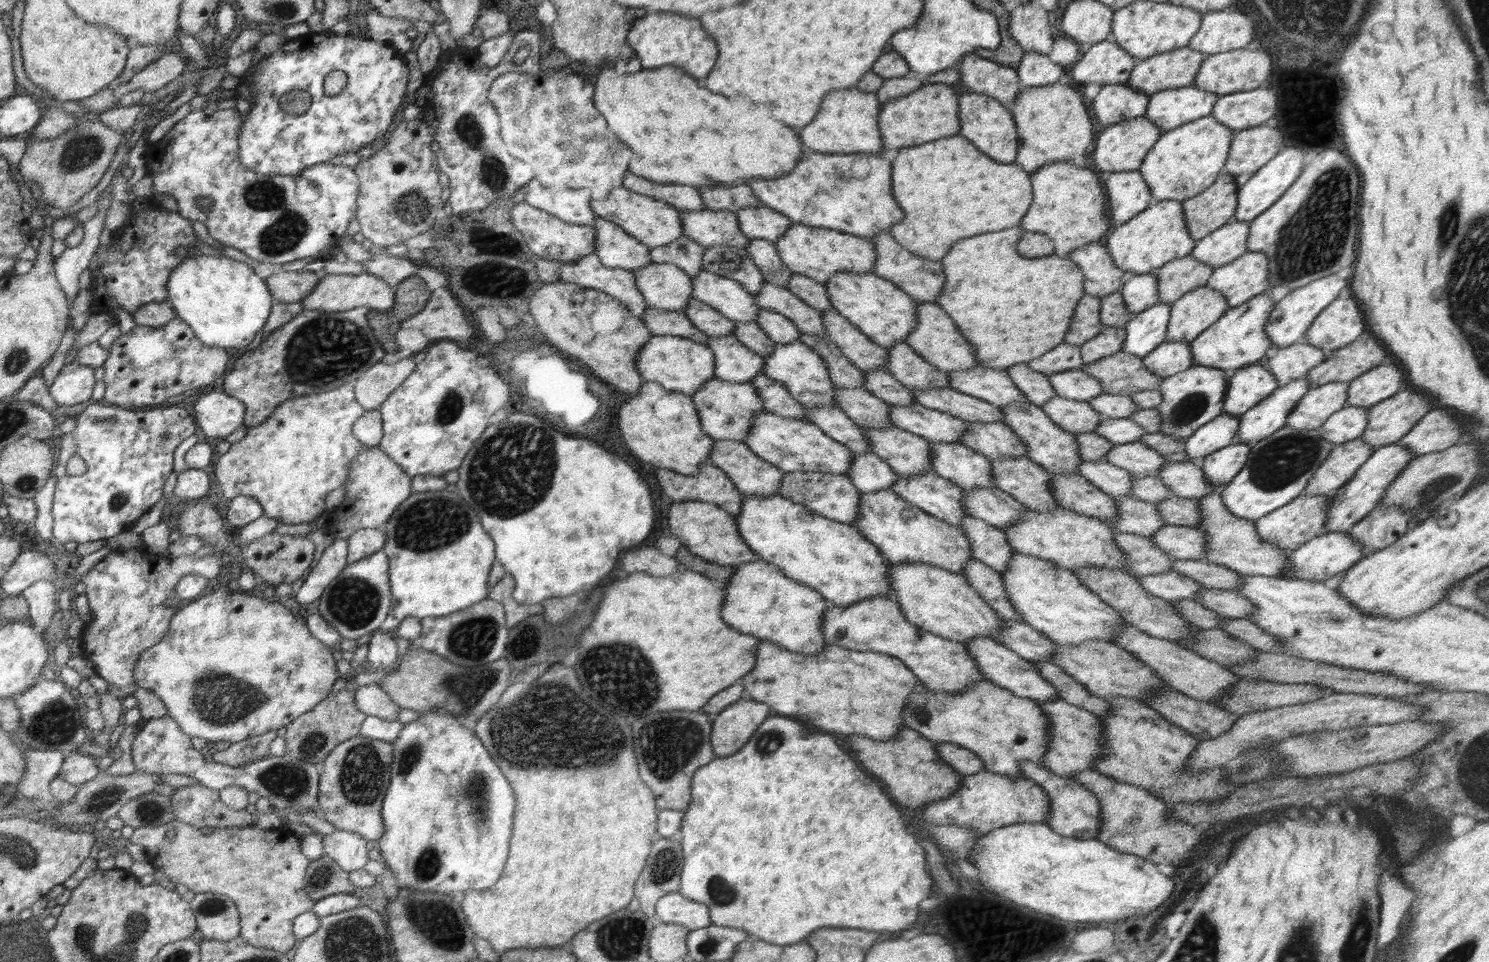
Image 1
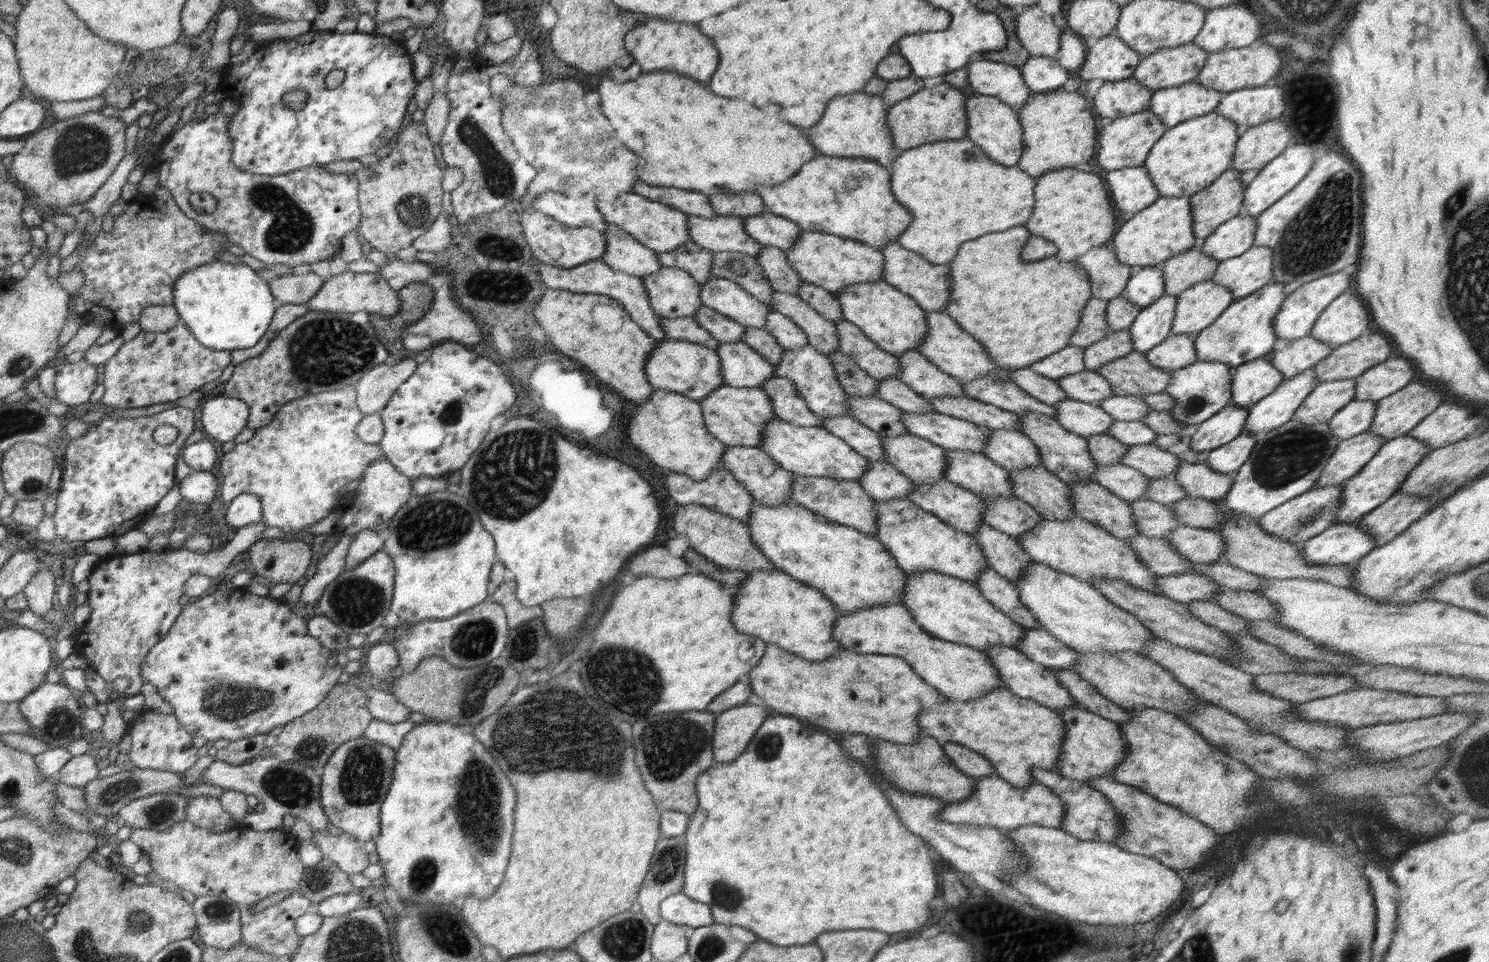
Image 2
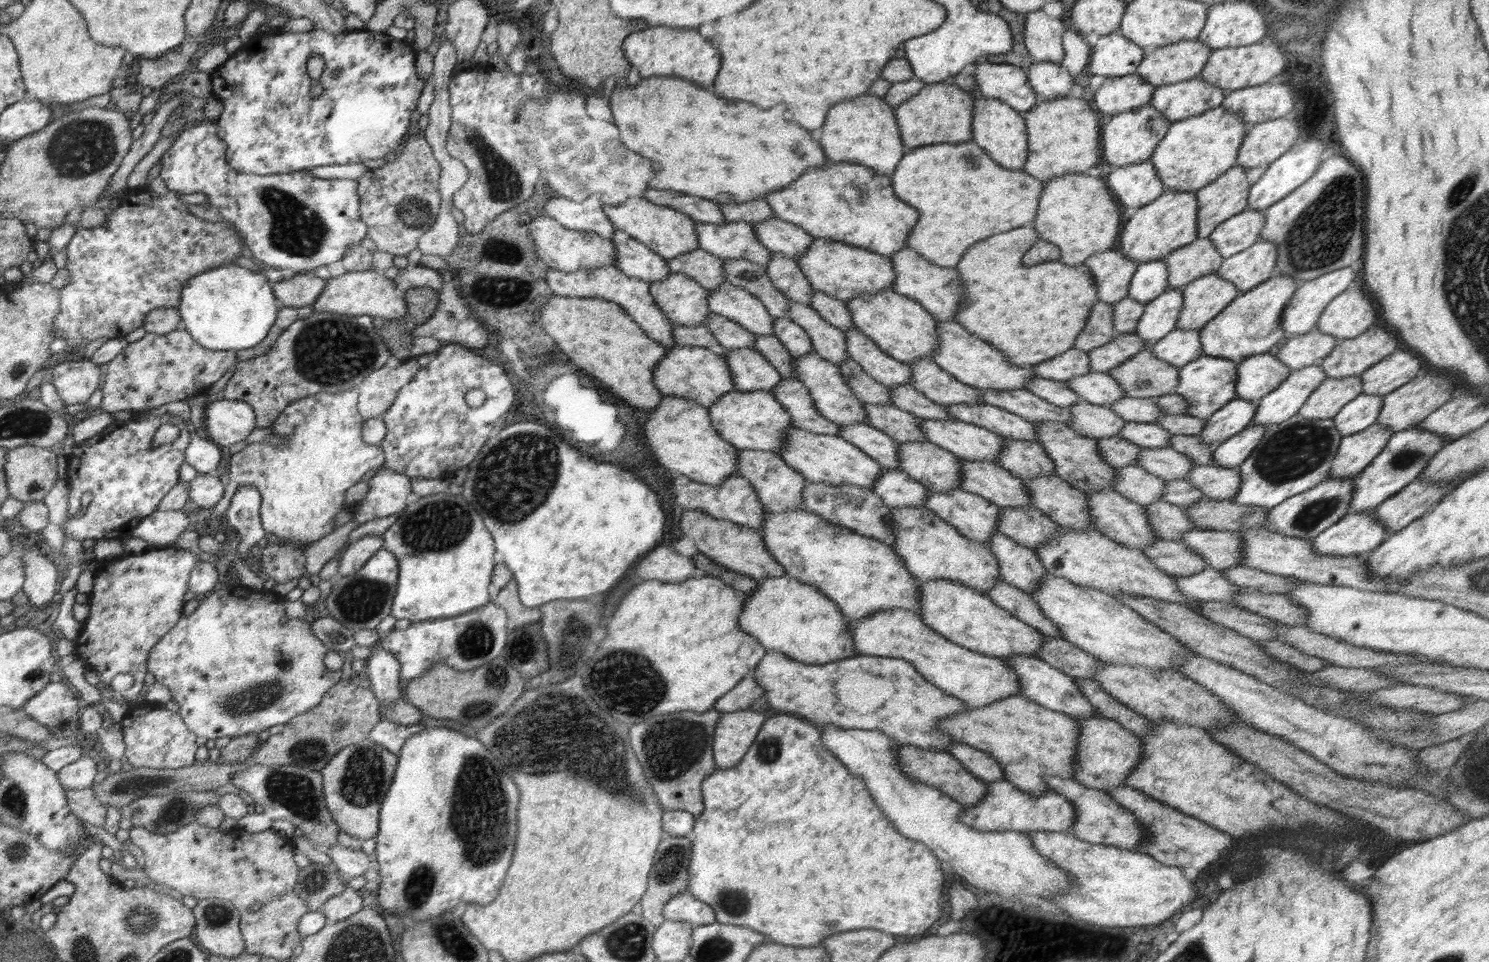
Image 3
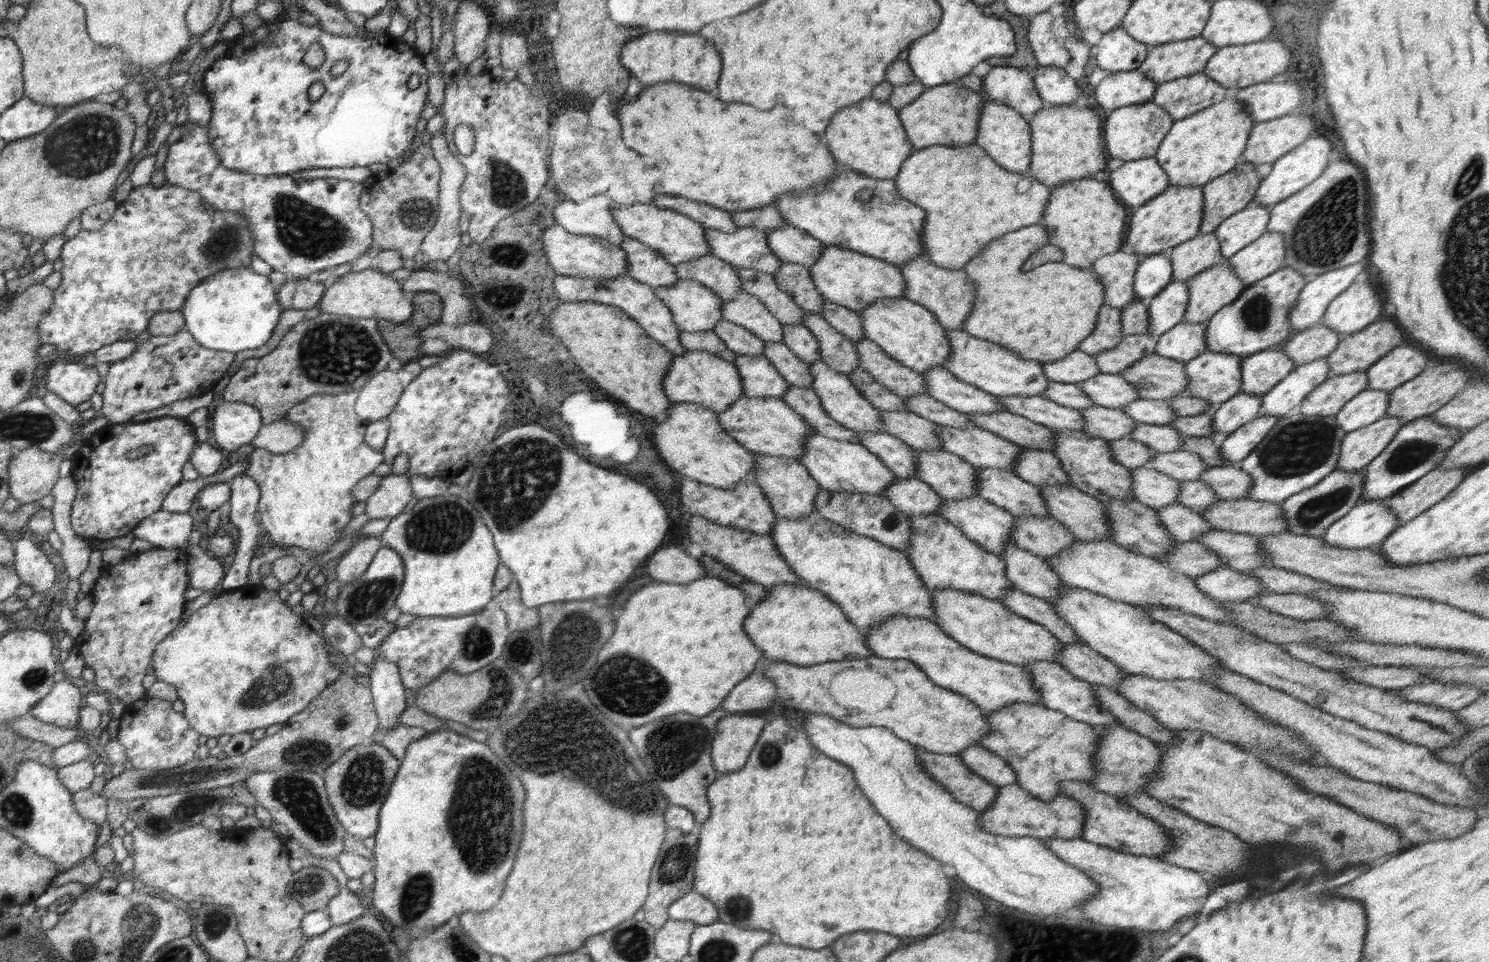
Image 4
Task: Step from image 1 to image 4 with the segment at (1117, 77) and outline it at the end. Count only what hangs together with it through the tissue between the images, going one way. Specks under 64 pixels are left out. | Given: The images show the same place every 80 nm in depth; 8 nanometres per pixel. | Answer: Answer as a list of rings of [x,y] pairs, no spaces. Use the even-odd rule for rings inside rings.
[[[1121,26],[1103,33],[1096,48],[1096,64],[1111,73],[1137,70],[1149,55],[1147,44],[1134,40]]]

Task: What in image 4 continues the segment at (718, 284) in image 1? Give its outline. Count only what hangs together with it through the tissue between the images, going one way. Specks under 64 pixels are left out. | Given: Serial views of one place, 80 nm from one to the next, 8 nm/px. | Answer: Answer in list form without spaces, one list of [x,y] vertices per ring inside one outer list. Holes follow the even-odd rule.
[[[740,291],[733,299],[723,301],[723,319],[748,329],[765,342],[782,342],[783,323],[757,296]]]

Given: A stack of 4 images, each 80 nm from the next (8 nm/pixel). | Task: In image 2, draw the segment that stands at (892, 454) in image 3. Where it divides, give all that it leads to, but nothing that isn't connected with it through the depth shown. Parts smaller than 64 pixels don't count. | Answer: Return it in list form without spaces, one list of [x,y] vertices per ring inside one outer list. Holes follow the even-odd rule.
[[[850,415],[821,417],[823,428],[846,441],[856,452],[875,461],[883,460],[883,437]]]

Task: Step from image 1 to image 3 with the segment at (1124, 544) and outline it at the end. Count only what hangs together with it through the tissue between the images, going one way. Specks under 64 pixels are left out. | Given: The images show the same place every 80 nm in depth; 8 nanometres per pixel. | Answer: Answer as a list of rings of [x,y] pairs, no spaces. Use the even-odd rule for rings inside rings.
[[[1158,539],[1142,551],[1158,569],[1176,577],[1192,576],[1210,568],[1202,556],[1192,552],[1182,540]]]

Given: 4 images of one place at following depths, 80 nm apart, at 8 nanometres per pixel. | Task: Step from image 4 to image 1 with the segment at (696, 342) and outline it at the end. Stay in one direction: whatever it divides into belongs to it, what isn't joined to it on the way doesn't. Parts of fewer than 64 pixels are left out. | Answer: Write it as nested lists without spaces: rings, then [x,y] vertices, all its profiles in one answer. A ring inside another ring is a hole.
[[[647,307],[641,320],[655,336],[680,336],[703,345],[708,339],[708,336],[696,329],[686,313],[682,311],[665,311]]]

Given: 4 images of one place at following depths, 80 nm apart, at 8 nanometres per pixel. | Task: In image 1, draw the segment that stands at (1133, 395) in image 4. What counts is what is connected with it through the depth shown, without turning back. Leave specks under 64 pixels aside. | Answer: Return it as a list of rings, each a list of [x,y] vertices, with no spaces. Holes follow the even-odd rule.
[[[1081,369],[1057,372],[1048,377],[1055,394],[1067,399],[1087,401],[1104,393],[1100,381]]]

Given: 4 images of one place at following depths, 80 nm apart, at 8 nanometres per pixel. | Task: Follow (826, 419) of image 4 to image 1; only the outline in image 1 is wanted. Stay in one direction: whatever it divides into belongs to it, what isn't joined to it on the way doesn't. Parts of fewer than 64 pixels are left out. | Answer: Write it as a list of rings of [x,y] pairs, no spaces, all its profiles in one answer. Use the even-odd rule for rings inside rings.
[[[758,373],[751,380],[751,383],[762,395],[764,408],[768,412],[786,418],[808,421],[805,417],[805,407],[792,398],[792,395],[781,382],[768,378],[764,373]]]

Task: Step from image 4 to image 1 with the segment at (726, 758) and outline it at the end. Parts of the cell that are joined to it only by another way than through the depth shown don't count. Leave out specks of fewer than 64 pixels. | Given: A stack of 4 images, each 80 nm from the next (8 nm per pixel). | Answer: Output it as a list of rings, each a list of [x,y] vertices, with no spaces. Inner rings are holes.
[[[740,699],[715,716],[711,741],[717,757],[735,755],[770,716],[770,706],[754,699]]]

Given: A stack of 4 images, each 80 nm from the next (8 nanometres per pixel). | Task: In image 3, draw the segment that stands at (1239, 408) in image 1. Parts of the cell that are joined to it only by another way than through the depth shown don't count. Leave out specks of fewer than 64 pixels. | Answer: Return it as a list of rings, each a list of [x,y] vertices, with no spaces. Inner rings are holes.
[[[1264,352],[1249,356],[1237,365],[1236,397],[1257,402],[1278,388],[1291,372],[1292,370],[1282,364],[1276,355]]]

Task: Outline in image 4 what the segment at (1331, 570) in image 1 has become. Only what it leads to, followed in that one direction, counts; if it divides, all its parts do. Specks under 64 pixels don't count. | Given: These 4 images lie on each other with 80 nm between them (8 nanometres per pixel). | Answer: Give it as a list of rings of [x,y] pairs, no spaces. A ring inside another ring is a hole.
[[[1382,498],[1359,501],[1326,529],[1323,540],[1330,547],[1360,549],[1382,544],[1395,532],[1397,518]]]

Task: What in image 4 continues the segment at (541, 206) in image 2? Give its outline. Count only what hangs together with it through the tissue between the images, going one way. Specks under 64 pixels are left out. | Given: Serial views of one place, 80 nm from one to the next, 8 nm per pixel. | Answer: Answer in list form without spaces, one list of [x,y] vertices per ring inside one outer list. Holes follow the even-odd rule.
[[[595,195],[581,203],[560,199],[554,208],[554,220],[568,232],[577,235],[598,235],[613,245],[621,246],[623,230],[614,222],[611,200],[606,195]]]

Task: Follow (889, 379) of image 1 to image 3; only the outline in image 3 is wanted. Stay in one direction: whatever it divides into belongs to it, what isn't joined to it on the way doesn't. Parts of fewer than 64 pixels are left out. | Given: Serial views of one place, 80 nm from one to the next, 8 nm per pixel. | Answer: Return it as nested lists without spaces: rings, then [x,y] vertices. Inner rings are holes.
[[[911,385],[889,387],[889,399],[895,407],[922,419],[956,419],[946,412],[945,405],[926,398]]]

